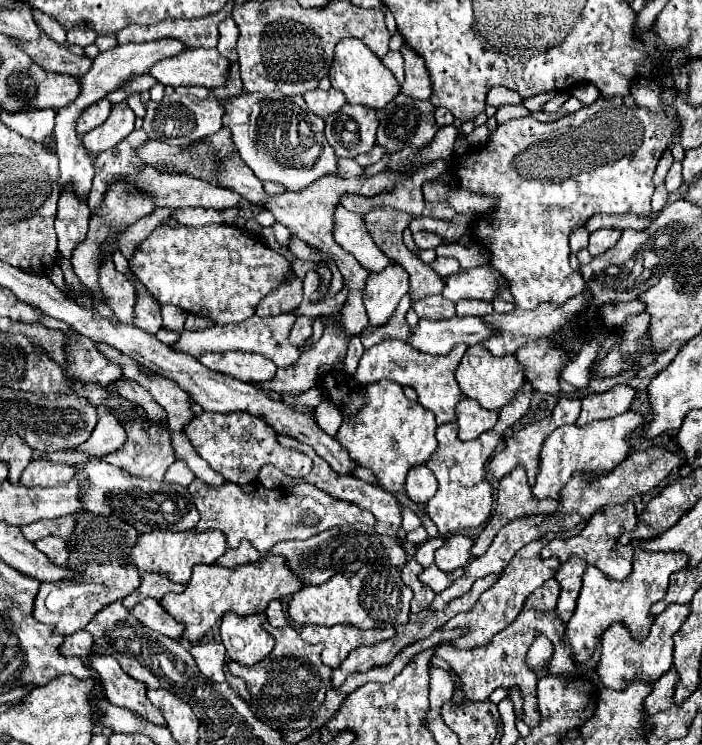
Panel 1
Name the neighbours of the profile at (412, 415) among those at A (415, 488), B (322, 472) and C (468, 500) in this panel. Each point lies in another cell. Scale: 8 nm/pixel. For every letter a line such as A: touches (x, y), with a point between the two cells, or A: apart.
A: touches (408, 472)
B: touches (383, 489)
C: touches (437, 444)

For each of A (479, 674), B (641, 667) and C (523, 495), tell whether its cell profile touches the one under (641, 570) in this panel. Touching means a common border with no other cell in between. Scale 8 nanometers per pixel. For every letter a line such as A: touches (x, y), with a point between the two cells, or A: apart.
A: touches (567, 646)
B: touches (628, 632)
C: apart

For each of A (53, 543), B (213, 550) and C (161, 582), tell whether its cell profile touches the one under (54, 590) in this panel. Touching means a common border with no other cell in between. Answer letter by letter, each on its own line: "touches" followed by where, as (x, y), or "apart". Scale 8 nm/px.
A: touches (69, 551)
B: touches (129, 553)
C: touches (133, 589)

